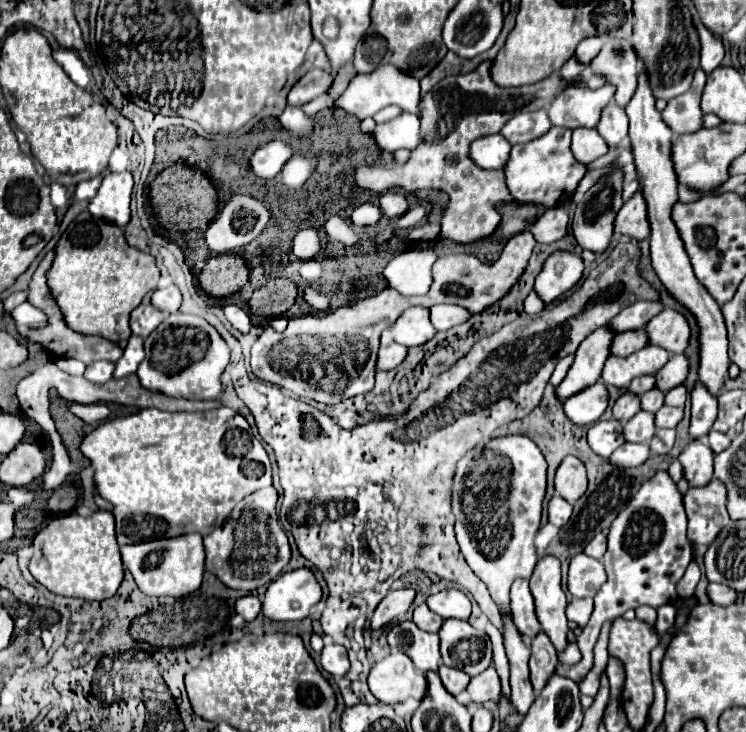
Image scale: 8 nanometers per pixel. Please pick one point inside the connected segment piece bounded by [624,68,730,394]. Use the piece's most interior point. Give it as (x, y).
(651, 139)

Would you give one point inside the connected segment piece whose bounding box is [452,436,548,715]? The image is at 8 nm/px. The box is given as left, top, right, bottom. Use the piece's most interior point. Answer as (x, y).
(499, 486)

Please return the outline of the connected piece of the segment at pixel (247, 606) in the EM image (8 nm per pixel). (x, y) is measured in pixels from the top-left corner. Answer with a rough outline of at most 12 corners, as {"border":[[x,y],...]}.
{"border":[[242,596],[236,612],[244,620],[254,620],[262,610],[256,596]]}

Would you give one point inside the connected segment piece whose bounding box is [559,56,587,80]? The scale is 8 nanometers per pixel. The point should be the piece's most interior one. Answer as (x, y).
(572, 67)

